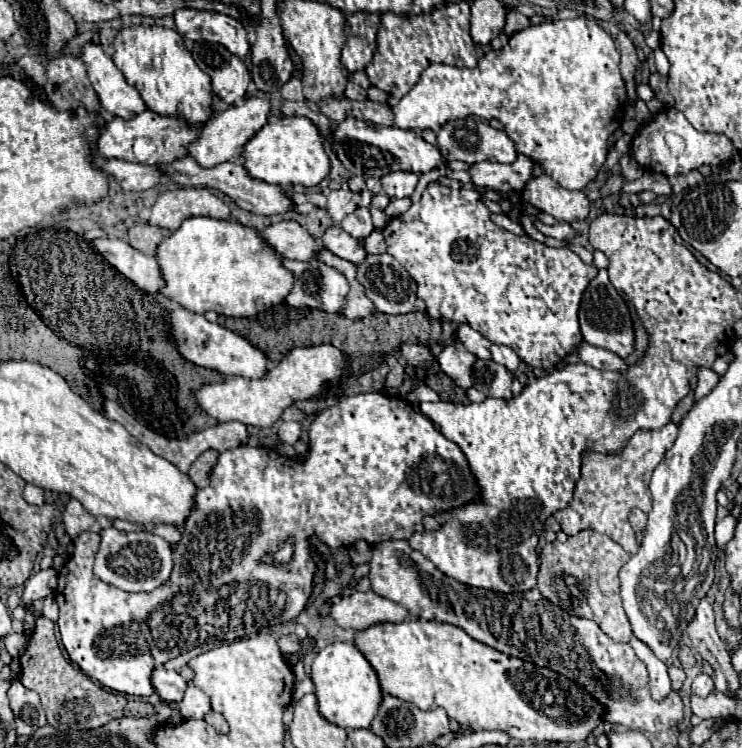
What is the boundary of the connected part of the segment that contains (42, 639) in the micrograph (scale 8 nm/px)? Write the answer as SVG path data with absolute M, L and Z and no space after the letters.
M36 616L36 628L26 646L26 652L20 658L20 666L22 666L20 682L28 690L38 692L50 726L62 732L90 730L90 728L100 728L114 718L122 718L122 708L126 706L126 698L118 692L112 692L92 682L74 662L62 656L56 636L54 636L52 620Z

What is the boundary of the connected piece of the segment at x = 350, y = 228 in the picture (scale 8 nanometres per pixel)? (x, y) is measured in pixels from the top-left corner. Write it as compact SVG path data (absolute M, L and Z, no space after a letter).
M358 208L356 212L348 214L340 226L352 236L352 238L358 238L358 240L364 240L370 236L370 232L374 230L372 226L372 220L370 220L370 212L366 208Z

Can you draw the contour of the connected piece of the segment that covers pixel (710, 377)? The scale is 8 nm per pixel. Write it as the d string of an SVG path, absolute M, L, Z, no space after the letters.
M700 368L700 374L698 374L698 388L696 388L696 400L700 400L702 396L706 396L716 384L718 384L718 374L714 370L708 370L708 368Z

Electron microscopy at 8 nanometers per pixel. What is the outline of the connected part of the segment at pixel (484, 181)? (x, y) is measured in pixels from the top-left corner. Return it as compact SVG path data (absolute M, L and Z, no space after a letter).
M518 156L514 164L498 164L498 162L476 162L470 166L468 174L476 188L494 190L500 194L520 192L524 184L530 180L534 162L526 156Z

